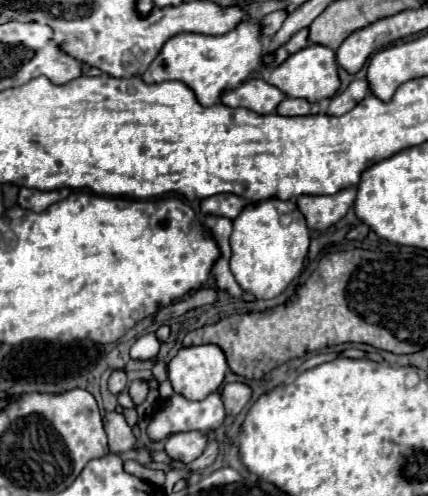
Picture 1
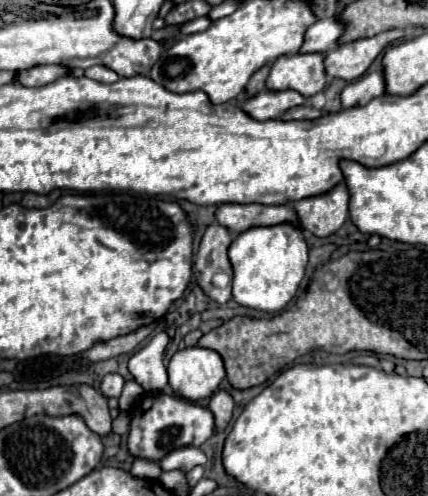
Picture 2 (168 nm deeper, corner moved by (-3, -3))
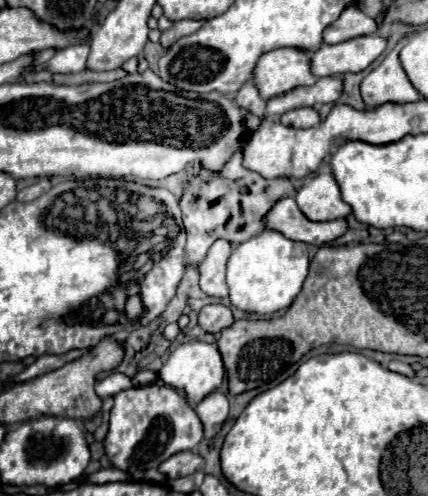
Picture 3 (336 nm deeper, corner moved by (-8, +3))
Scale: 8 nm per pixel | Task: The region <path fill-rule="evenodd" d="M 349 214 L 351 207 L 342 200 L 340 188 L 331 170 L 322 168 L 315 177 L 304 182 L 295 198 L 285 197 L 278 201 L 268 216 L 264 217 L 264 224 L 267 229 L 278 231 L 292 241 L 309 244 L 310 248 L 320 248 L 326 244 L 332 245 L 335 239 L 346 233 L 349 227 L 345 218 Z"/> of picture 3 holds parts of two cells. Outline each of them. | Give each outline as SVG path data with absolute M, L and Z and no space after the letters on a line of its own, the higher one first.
M322 168L297 190L296 205L310 221L324 222L346 218L351 207L342 200L331 170Z
M292 197L278 201L268 216L264 217L264 224L267 229L278 231L292 241L309 244L310 248L332 245L349 228L345 218L324 222L310 221Z

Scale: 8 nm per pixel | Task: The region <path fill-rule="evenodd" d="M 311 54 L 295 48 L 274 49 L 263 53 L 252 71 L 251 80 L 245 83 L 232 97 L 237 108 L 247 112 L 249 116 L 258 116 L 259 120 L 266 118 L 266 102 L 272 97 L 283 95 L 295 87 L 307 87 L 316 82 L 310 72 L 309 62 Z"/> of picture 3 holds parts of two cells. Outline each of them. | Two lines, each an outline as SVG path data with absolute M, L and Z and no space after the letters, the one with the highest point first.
M295 48L274 49L263 53L252 71L251 80L264 101L283 95L295 87L316 82L310 72L311 54Z
M252 80L245 83L232 97L237 108L247 112L249 116L258 116L259 120L266 118L266 101L260 97L258 89L253 85Z

